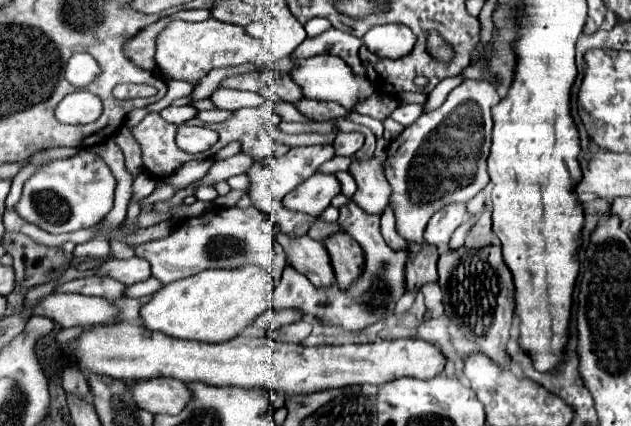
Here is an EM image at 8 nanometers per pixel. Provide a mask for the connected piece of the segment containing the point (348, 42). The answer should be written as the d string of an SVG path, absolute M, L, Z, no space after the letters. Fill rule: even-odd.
M329 28L321 36L307 38L299 48L295 48L293 58L297 58L297 56L313 56L317 52L327 52L327 54L343 58L357 76L367 76L367 70L365 70L365 66L361 64L361 60L357 56L359 46L361 46L359 38L349 36L347 32L341 32L337 28Z

